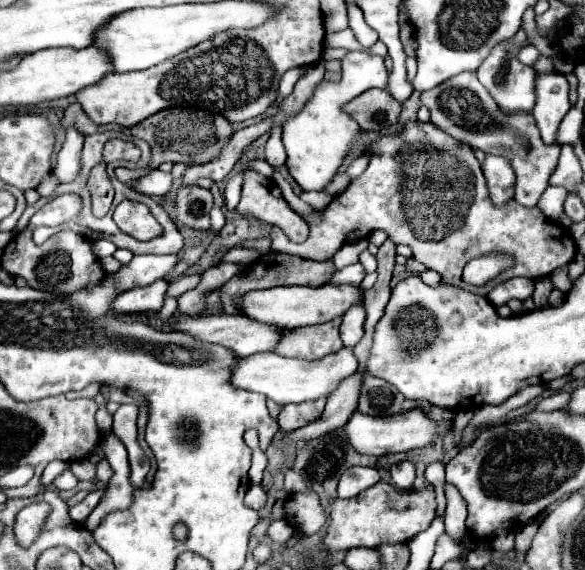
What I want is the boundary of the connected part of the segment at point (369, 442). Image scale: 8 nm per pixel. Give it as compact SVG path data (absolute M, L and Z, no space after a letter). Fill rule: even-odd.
M412 409L408 413L400 413L400 415L388 415L388 417L372 417L372 415L364 415L364 413L354 413L350 417L350 421L344 427L346 439L350 441L350 445L362 453L362 455L388 455L388 453L400 453L400 451L410 451L416 447L424 447L428 445L438 433L442 433L448 425L452 425L452 421L432 421L428 419L420 409Z

